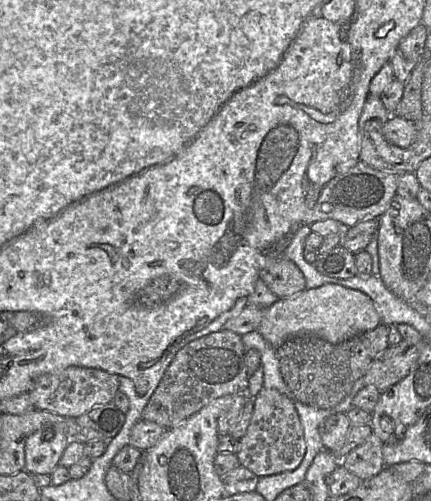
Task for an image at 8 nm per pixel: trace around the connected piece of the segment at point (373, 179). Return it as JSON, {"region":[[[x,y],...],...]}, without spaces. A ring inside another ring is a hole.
{"region":[[[359,161],[349,171],[334,177],[324,186],[313,209],[305,214],[303,225],[333,219],[344,227],[352,227],[362,220],[378,219],[397,194],[401,174],[378,170]]]}

